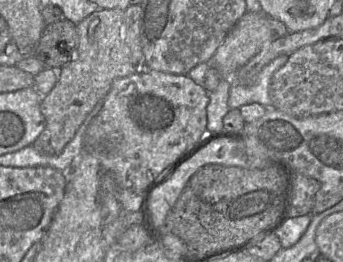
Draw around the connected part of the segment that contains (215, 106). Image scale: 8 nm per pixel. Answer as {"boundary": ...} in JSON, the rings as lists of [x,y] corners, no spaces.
{"boundary":[[[222,79],[217,89],[209,93],[209,103],[207,105],[207,135],[204,138],[205,142],[211,137],[225,135],[226,131],[223,127],[223,118],[230,110],[228,104],[230,79]]]}

